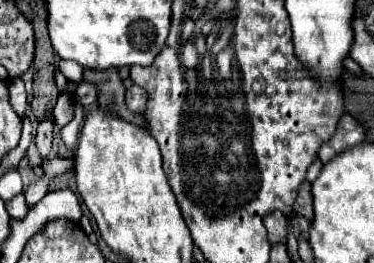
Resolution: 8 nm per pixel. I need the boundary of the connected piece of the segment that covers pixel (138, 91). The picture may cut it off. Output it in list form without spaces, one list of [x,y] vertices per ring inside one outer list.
[[[133,85],[133,87],[127,91],[125,101],[127,101],[127,107],[129,107],[131,111],[143,113],[143,111],[145,111],[145,105],[147,105],[147,93],[145,93],[145,89]]]

